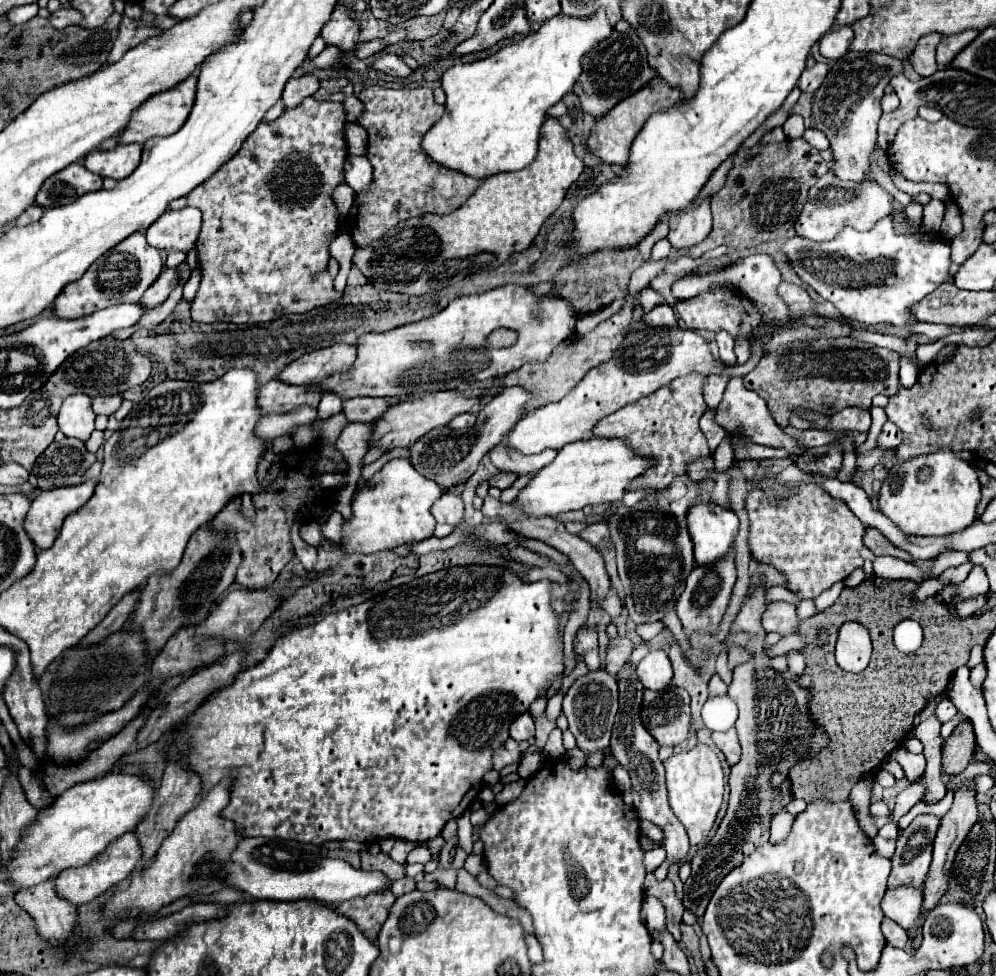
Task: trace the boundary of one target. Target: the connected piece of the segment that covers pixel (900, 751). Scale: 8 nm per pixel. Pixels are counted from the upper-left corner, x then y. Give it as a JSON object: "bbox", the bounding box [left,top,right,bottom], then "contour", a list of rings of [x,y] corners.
{"bbox":[891,745,925,781],"contour":[[[899,745],[899,747],[891,753],[891,757],[893,757],[895,761],[899,761],[899,765],[905,769],[907,779],[911,779],[911,781],[915,781],[915,779],[925,771],[925,757],[923,757],[923,755],[909,753],[903,745]]]}

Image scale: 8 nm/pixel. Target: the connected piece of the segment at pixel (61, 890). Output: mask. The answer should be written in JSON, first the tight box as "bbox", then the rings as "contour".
{"bbox":[55,833,141,905],"contour":[[[125,833],[119,839],[115,839],[111,845],[107,845],[105,851],[97,855],[95,859],[91,859],[87,865],[59,873],[55,877],[55,891],[69,903],[75,903],[75,905],[89,903],[95,897],[99,897],[101,893],[105,893],[107,889],[115,887],[119,881],[123,881],[139,865],[139,861],[141,861],[141,847],[139,847],[137,835]]]}

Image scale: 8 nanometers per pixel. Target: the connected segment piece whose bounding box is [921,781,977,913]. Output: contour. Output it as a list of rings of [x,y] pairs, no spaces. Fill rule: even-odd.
[[[965,781],[965,789],[959,789],[955,793],[955,801],[953,801],[949,813],[941,819],[941,827],[939,827],[937,837],[933,841],[933,861],[931,861],[929,873],[927,873],[925,881],[923,881],[923,911],[921,913],[927,913],[927,911],[931,911],[933,907],[939,905],[939,901],[945,895],[945,891],[949,887],[949,881],[951,881],[951,869],[953,869],[953,861],[955,861],[957,849],[961,847],[961,843],[967,839],[967,835],[971,833],[973,825],[977,823],[975,789],[971,787],[971,783],[973,781]]]

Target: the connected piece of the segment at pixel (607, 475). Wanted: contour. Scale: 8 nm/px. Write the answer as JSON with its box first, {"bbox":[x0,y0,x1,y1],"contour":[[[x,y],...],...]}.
{"bbox":[513,437,653,517],"contour":[[[591,437],[575,441],[563,447],[555,461],[543,467],[513,503],[535,517],[557,515],[571,509],[583,509],[587,505],[617,503],[627,493],[629,483],[653,465],[651,461],[653,459],[649,455],[639,455],[623,439]]]}

